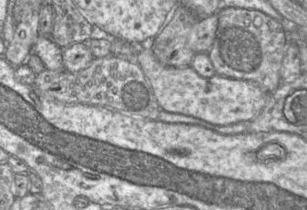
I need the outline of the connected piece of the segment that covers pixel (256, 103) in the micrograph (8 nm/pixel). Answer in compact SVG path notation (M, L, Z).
M149 38L141 43L143 49L138 55L137 64L150 83L161 110L192 116L214 125L227 126L252 121L265 107L268 94L252 82L218 74L205 78L191 66L176 68L162 65L153 53L154 39Z

